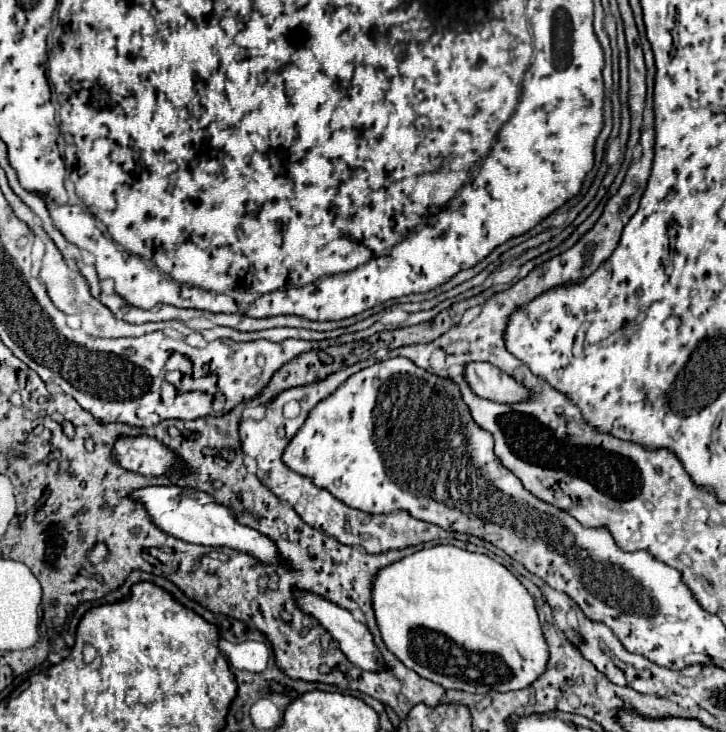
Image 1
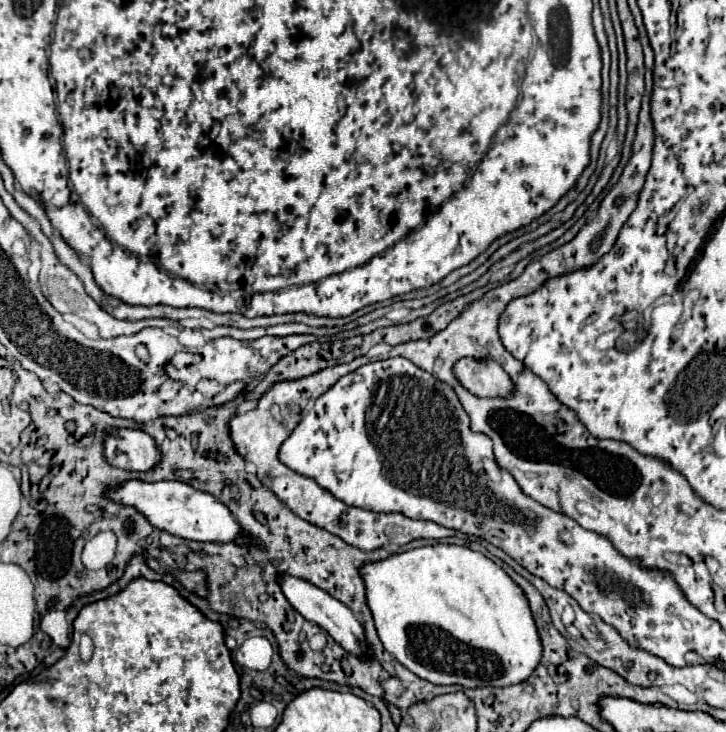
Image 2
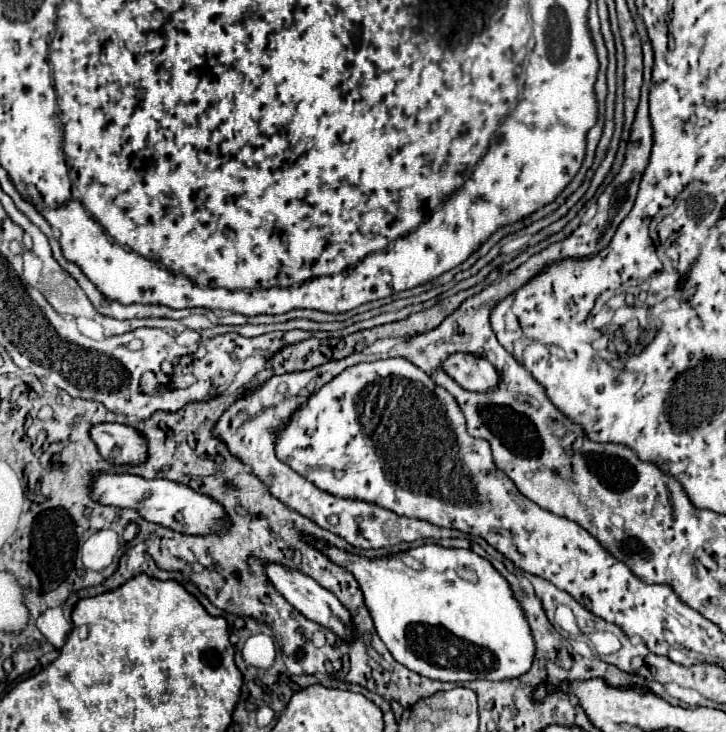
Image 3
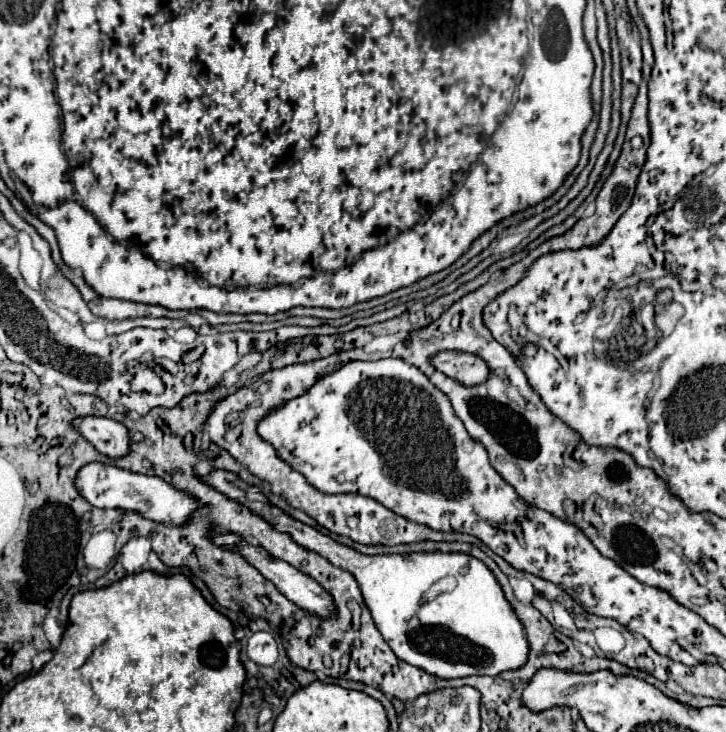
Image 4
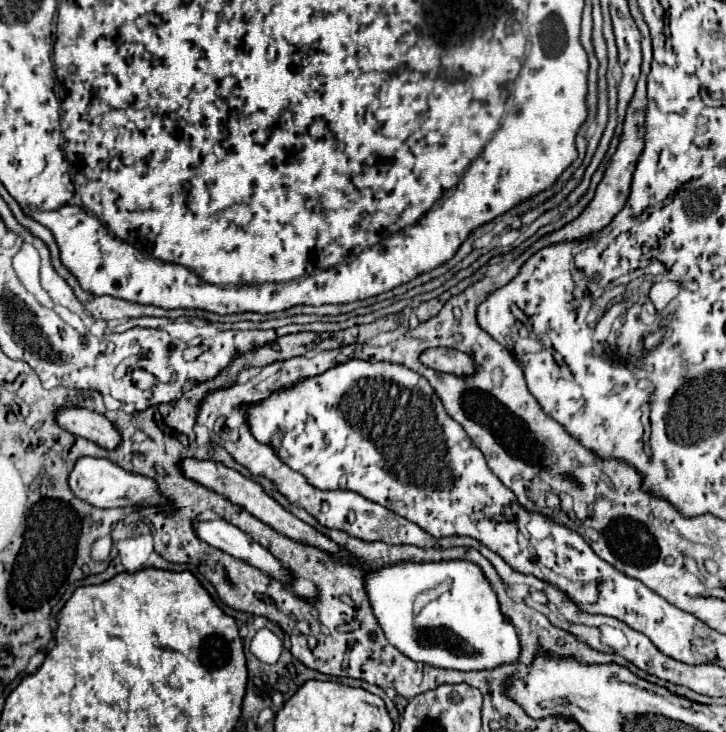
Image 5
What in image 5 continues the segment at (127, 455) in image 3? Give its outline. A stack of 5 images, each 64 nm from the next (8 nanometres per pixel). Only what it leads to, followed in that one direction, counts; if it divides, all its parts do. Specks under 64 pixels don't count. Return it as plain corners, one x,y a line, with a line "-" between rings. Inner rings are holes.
66,408
58,412
58,424
68,432
92,440
100,448
116,450
122,442
118,428
102,414
86,408

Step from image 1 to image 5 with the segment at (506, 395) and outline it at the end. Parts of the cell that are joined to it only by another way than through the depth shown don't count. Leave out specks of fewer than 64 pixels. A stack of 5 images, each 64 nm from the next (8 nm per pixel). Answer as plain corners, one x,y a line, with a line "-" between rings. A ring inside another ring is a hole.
432,348
432,350
424,352
424,356
420,356
420,360
424,366
428,366
432,370
454,374
460,378
474,374
474,358
470,354
464,354
458,350

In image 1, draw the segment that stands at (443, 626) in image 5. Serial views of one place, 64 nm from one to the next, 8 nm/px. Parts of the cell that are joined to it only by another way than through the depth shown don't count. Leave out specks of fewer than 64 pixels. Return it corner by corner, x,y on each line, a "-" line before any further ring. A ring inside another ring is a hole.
434,546
434,548
426,548
420,550
412,556
406,556
402,560
398,560
396,564
390,564
388,568
382,568
374,580
374,612
376,612
376,620
378,620
378,628
382,632
384,644
388,646
390,652
394,652
398,656
398,660
414,670
416,674
420,674
426,680
432,680
444,688
454,688
454,690
464,690
464,692
476,692
476,694
486,694
490,690
496,692
510,692
510,690
522,690
528,688
532,682
536,682
548,664
548,644
544,640
540,622
538,622
538,614
534,608
534,600
528,594
528,590
518,582
518,578
506,570
500,562
488,558
486,554
472,554
468,550
456,548
456,546

